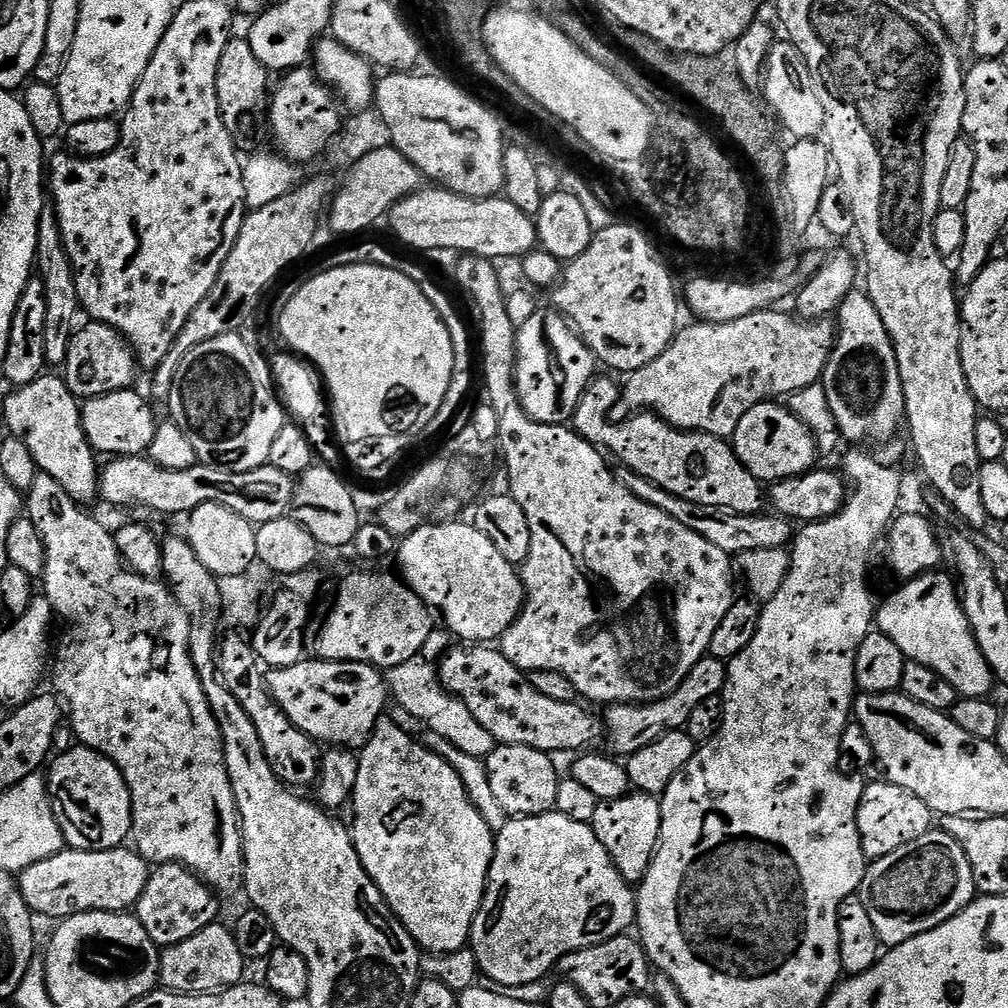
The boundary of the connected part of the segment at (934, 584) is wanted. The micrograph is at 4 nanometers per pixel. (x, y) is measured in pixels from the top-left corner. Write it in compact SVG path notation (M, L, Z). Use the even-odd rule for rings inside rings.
M933 570L899 586L901 588L881 608L879 605L875 613L879 631L885 632L908 660L917 660L922 666L930 666L930 670L942 674L942 678L954 686L957 697L991 697L994 677L974 638L964 605L958 599L953 577L947 571Z

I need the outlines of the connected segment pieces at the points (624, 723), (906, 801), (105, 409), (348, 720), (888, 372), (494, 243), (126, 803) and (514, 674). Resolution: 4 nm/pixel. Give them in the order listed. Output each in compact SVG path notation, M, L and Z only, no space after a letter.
M706 655L696 663L694 670L690 670L690 674L686 674L682 686L678 686L678 690L674 690L674 694L661 700L655 700L653 704L611 705L605 711L608 713L605 714L604 720L602 716L602 732L603 735L604 732L608 735L609 749L607 748L607 751L617 757L627 758L633 756L638 750L642 750L642 746L650 746L650 742L662 738L662 734L681 731L687 725L690 713L700 703L706 702L706 698L714 698L723 693L727 680L727 663Z
M880 778L877 784L869 783L860 799L856 819L865 861L881 860L886 858L886 854L902 850L902 846L910 846L910 842L918 842L918 838L933 831L932 820L933 812L922 798L918 798L918 794L910 794L910 790L894 786L884 778Z
M136 390L111 392L105 396L85 399L80 417L92 451L97 454L105 452L105 457L108 458L144 456L150 442L154 442L158 423L158 417L152 413L153 405L147 399L145 400L136 393Z
M305 658L289 668L271 669L266 679L274 702L300 732L306 733L311 740L325 740L328 746L339 746L344 750L363 748L390 704L385 677L381 669L371 664Z
M854 290L847 296L846 299L840 303L838 309L838 317L840 316L840 324L838 320L838 335L836 343L832 346L832 353L830 358L826 362L826 370L822 377L822 385L825 388L826 400L829 402L830 413L834 416L834 422L837 423L839 433L845 441L853 440L853 445L856 446L872 446L868 444L884 444L887 440L892 440L896 436L896 431L901 431L902 425L905 423L906 417L904 415L904 391L902 390L902 374L898 370L898 358L896 357L896 351L892 345L892 339L890 334L886 330L886 326L882 322L882 318L878 314L878 310L874 306L874 302L869 298L867 291Z
M443 186L421 187L408 196L403 196L391 208L386 217L386 224L392 227L392 232L408 248L417 248L420 252L460 252L464 256L481 256L493 262L523 258L537 247L536 222L533 217L522 214L514 202L503 195L487 196L479 200L469 196L460 196L457 192L449 192Z
M75 747L70 749L69 752L62 753L60 757L57 755L51 761L51 764L53 763L52 769L50 769L50 764L46 772L48 796L52 800L54 818L64 835L64 843L67 847L90 850L91 852L101 852L102 850L121 847L132 835L130 790L118 770L118 766L114 766L114 762L110 762L101 752L96 752L92 748Z
M449 647L440 657L440 681L450 695L458 697L466 710L474 714L478 726L483 726L497 745L530 746L549 754L576 754L595 745L592 743L596 732L598 736L598 720L583 708L583 703L554 702L554 698L538 694L527 675L495 647L460 647L464 648Z

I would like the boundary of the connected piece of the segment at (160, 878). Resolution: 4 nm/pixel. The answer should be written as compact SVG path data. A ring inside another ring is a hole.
M162 864L151 869L146 890L142 898L138 898L134 914L146 926L146 934L161 949L174 946L178 942L186 942L186 938L194 938L198 930L217 923L217 893L213 892L204 881L180 864Z

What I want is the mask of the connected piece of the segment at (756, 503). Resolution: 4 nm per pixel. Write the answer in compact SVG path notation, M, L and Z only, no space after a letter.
M593 379L589 384L584 397L578 402L574 417L575 431L585 440L609 453L612 451L623 467L637 472L651 484L678 498L686 498L686 502L724 508L738 514L757 514L763 509L760 507L766 504L766 492L761 481L746 470L736 456L735 447L727 439L705 432L684 432L681 428L671 428L665 420L647 410L632 414L621 428L604 424L604 412L610 411L616 400L618 404L622 392L614 381L600 379Z

